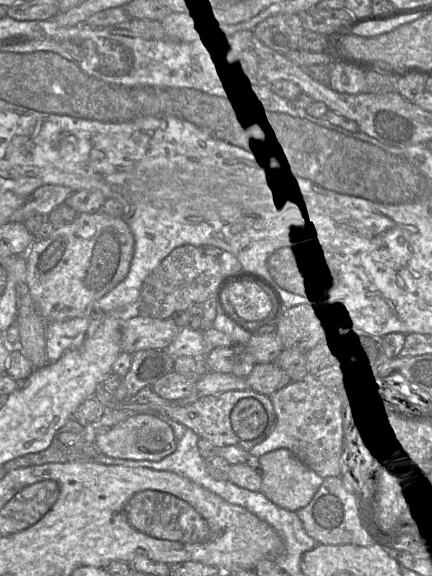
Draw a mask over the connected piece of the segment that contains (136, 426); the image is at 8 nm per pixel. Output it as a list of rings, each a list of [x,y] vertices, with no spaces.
[[[153,412],[137,413],[96,437],[100,453],[112,458],[160,461],[173,453],[177,446],[173,429],[162,416]]]

